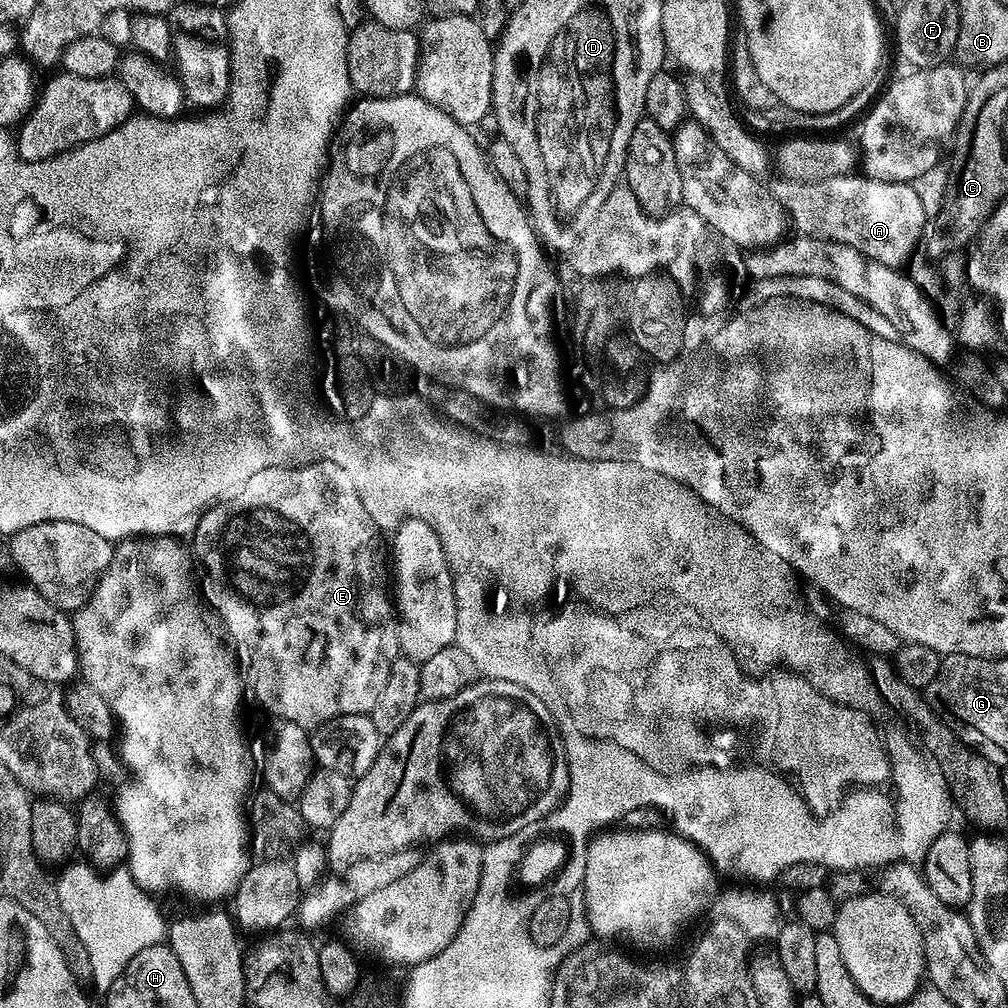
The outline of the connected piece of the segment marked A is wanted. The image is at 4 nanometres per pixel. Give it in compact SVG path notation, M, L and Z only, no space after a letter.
M865 174L835 176L825 180L780 178L771 192L792 219L797 233L817 236L819 240L854 246L869 261L899 269L912 251L917 251L930 216L924 213L924 200L908 182L872 180Z

